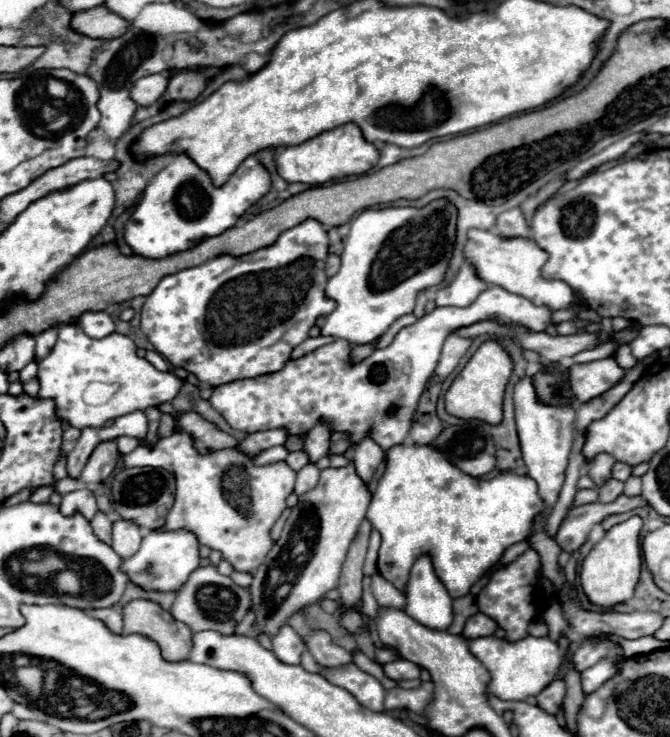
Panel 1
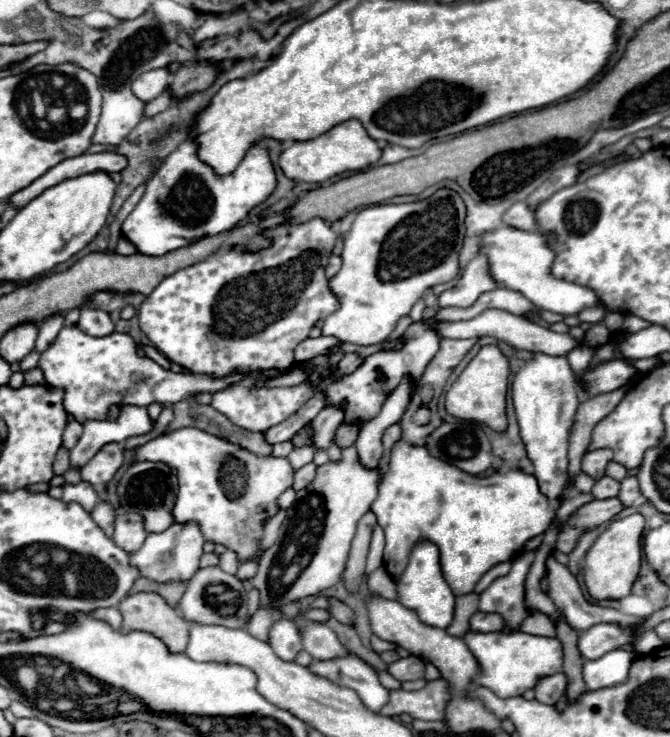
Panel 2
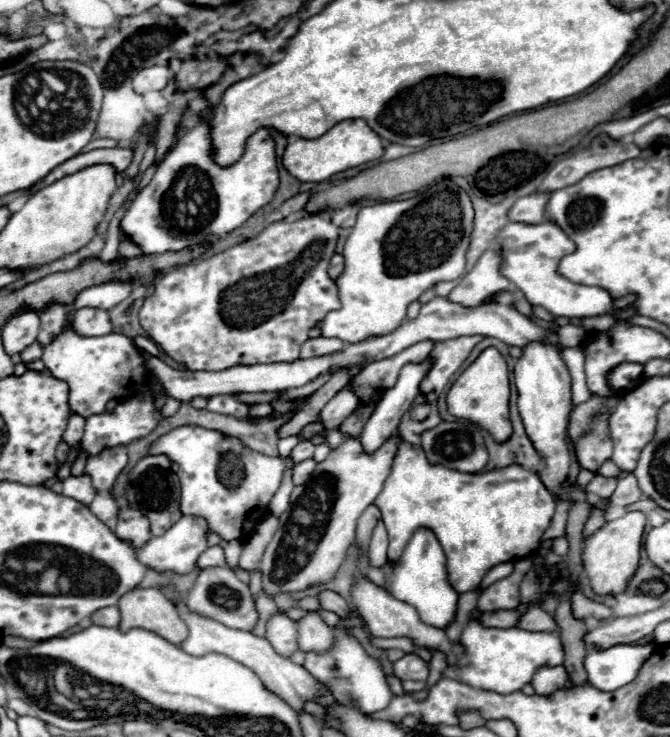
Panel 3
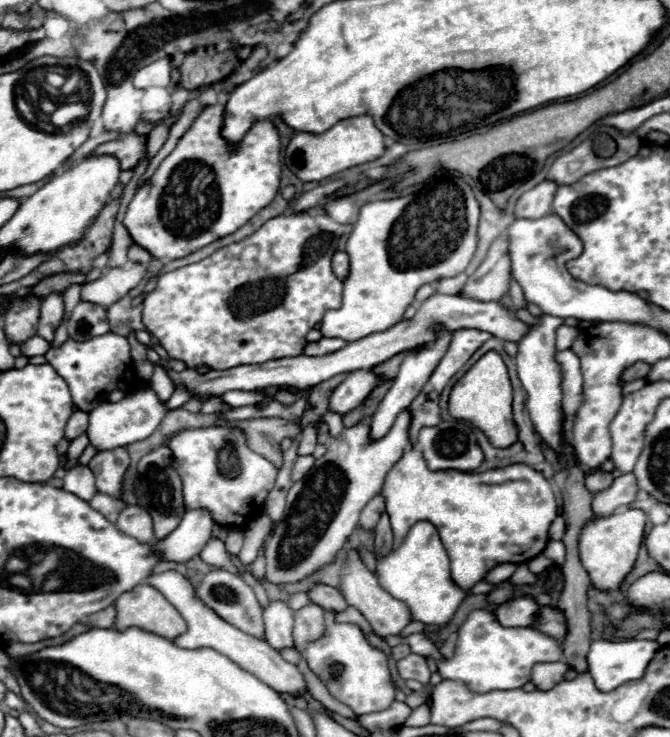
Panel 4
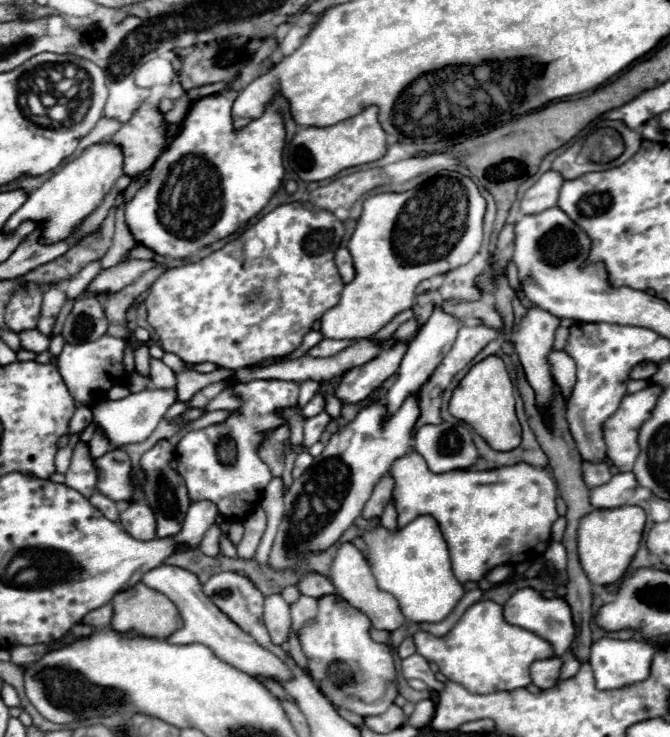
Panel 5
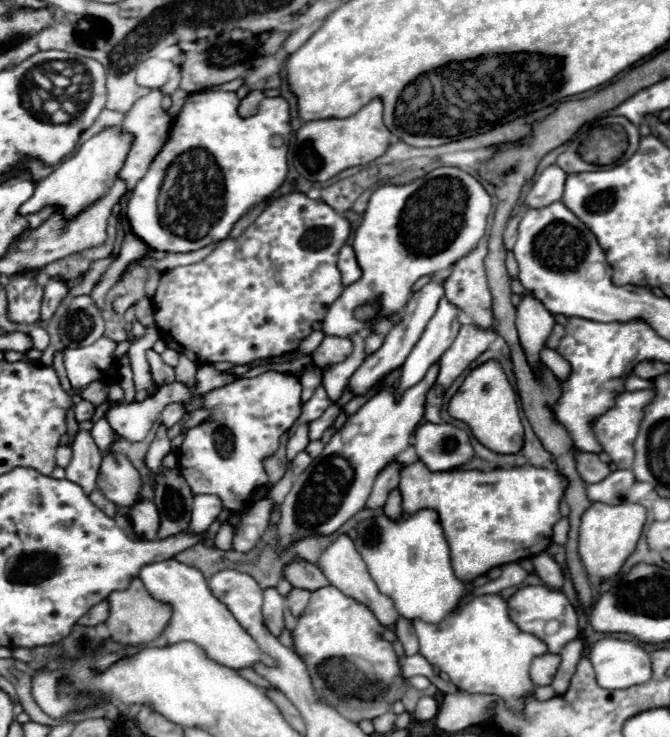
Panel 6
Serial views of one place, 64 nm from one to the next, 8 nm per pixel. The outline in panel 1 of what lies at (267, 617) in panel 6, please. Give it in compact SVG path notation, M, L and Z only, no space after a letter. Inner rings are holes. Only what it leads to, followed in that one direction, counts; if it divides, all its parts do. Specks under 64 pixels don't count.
M288 624L280 630L278 636L272 638L272 646L276 658L284 664L300 664L302 652L306 650L304 640Z

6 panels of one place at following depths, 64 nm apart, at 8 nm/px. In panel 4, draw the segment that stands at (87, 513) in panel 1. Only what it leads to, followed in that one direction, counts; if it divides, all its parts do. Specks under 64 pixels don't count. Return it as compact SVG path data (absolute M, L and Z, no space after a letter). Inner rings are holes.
M74 466L70 472L66 472L64 476L64 490L70 494L76 494L78 498L90 502L92 496L96 494L96 486L94 486L94 476L90 472L88 466Z

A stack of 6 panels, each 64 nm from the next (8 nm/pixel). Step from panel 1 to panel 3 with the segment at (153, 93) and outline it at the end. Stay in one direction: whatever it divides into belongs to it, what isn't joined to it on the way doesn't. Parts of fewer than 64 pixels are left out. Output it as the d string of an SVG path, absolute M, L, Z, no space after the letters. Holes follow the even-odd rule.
M166 64L160 66L152 66L152 68L144 68L136 74L134 78L134 92L136 94L146 94L150 90L162 90L172 78L172 72Z

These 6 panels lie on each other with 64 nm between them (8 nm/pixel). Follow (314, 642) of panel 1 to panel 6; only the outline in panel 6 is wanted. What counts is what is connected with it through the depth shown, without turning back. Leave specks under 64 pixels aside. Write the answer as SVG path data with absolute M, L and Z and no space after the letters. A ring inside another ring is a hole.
M294 588L294 590L290 592L290 596L286 598L286 606L290 608L290 612L292 612L296 618L300 618L300 616L306 612L308 602L310 602L310 592L298 590L298 588Z

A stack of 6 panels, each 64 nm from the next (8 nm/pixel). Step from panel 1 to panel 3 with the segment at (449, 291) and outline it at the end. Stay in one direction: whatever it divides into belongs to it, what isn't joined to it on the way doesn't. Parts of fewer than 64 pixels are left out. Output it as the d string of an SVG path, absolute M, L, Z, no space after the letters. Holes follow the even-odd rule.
M486 250L474 268L458 282L458 286L446 296L446 300L456 302L460 306L480 306L482 302L488 300L488 296L494 296L496 292L506 292L512 290L512 284L500 276L500 258L496 252Z

